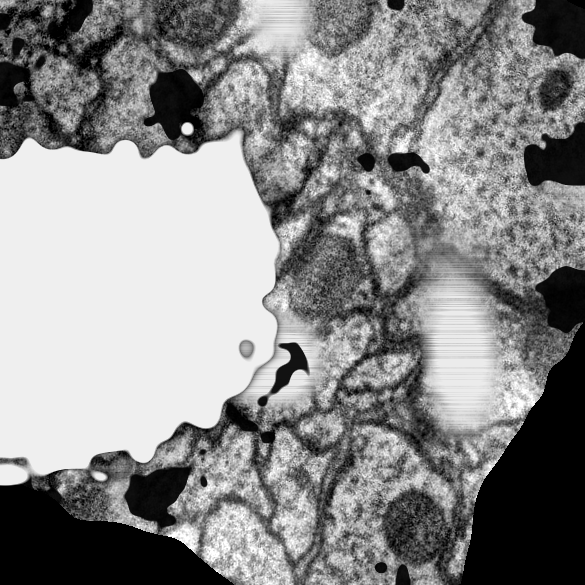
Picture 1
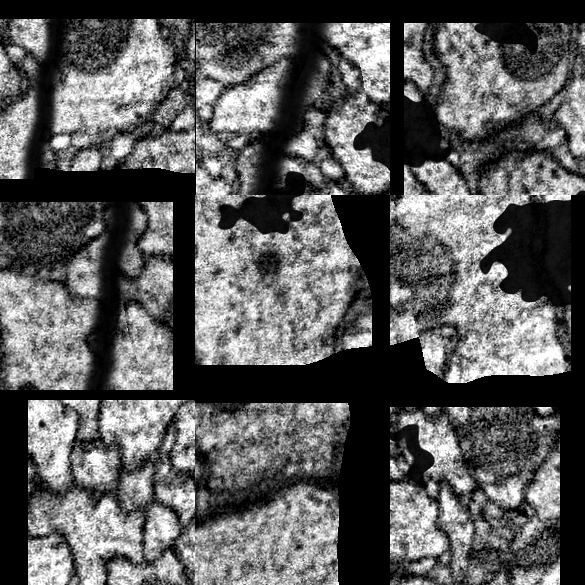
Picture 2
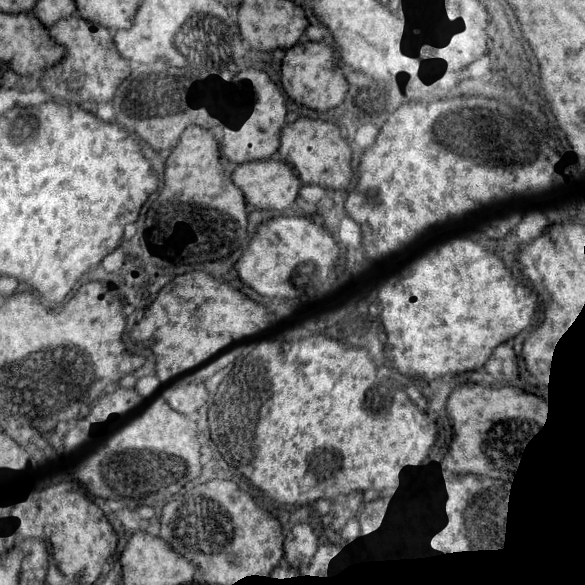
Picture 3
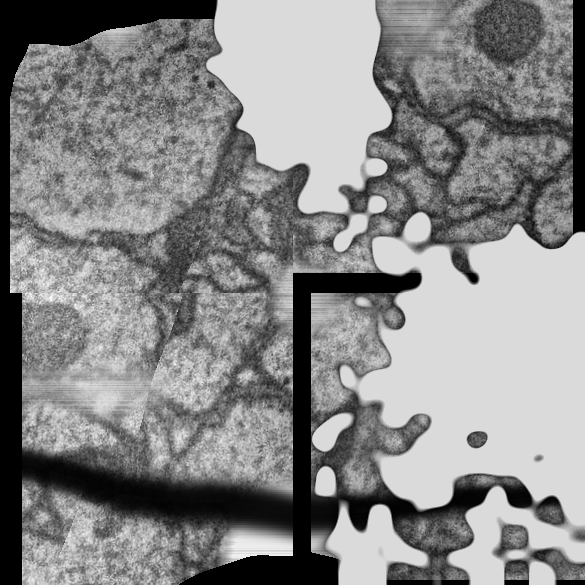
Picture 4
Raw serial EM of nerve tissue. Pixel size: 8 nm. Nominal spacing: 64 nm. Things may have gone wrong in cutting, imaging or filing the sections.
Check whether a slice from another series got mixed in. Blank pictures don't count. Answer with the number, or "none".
3

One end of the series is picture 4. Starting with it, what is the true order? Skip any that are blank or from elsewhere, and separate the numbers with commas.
4, 2, 1

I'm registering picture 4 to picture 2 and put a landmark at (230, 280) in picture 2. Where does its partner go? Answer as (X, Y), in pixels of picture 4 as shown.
(37, 147)

